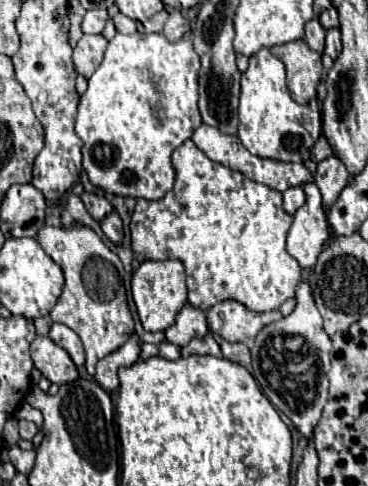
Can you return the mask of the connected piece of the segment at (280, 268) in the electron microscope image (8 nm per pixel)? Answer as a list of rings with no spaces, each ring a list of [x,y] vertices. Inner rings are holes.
[[[185,140],[175,150],[173,158],[175,158],[175,174],[177,174],[175,176],[175,188],[171,192],[167,192],[161,200],[153,200],[153,202],[145,200],[145,198],[137,200],[137,206],[135,206],[133,216],[131,216],[131,248],[133,248],[133,252],[137,256],[141,256],[143,260],[181,260],[185,266],[185,272],[187,272],[187,290],[189,290],[187,302],[197,310],[207,310],[209,306],[215,306],[217,302],[225,302],[229,298],[241,302],[247,310],[253,310],[253,312],[279,310],[279,306],[285,300],[295,296],[295,290],[301,282],[301,268],[299,268],[297,260],[291,254],[287,254],[287,250],[285,250],[285,240],[287,240],[287,232],[293,224],[293,216],[283,210],[283,194],[279,190],[265,186],[265,184],[257,184],[257,182],[245,178],[241,172],[229,170],[227,166],[221,166],[219,162],[205,158],[205,154],[201,154],[201,150],[197,150],[193,140]]]

